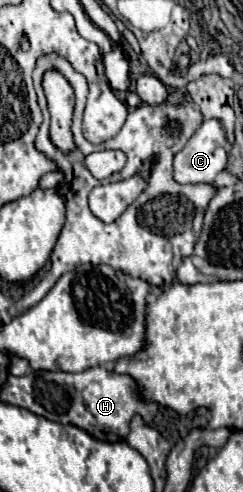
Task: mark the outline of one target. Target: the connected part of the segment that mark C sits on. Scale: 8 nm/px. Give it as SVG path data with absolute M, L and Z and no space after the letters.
M204 120L186 146L174 156L174 180L210 184L226 166L226 136L218 120Z

